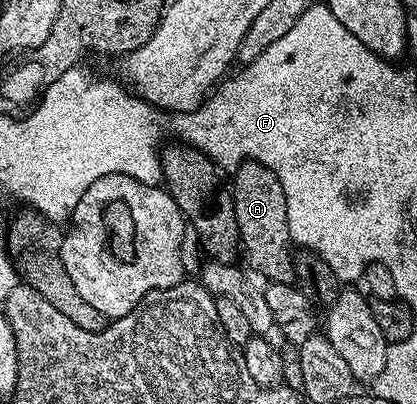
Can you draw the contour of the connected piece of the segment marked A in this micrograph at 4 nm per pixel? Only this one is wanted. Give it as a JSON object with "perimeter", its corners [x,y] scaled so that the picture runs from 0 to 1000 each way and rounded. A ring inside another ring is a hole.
{"perimeter":[[[604,399],[580,403],[556,433],[554,490],[564,550],[573,557],[583,641],[628,681],[628,693],[650,700],[695,698],[698,621],[674,611],[674,582],[679,592],[679,567],[688,564],[688,498],[674,475],[669,438],[659,438],[640,408]]]}

